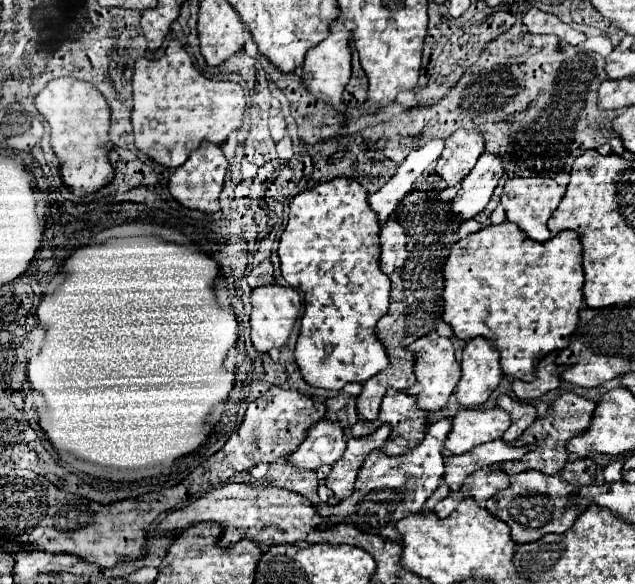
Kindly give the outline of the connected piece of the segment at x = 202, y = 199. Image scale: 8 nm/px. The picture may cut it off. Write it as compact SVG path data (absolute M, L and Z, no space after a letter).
M202 142L198 150L194 150L190 154L190 158L178 166L168 182L170 194L184 206L192 208L192 210L202 210L202 212L218 212L220 208L220 190L222 190L222 182L224 182L224 174L228 168L228 158L224 156L222 148L218 144L212 142Z

